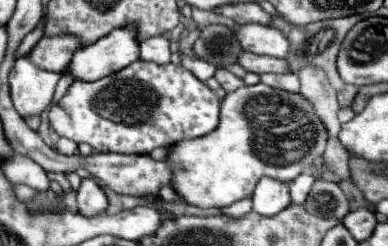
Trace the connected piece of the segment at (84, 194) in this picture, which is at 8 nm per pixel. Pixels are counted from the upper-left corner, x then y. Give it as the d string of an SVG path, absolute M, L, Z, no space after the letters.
M92 177L82 179L82 185L78 189L78 213L86 217L96 217L104 213L106 207L108 207L108 199L102 187Z

